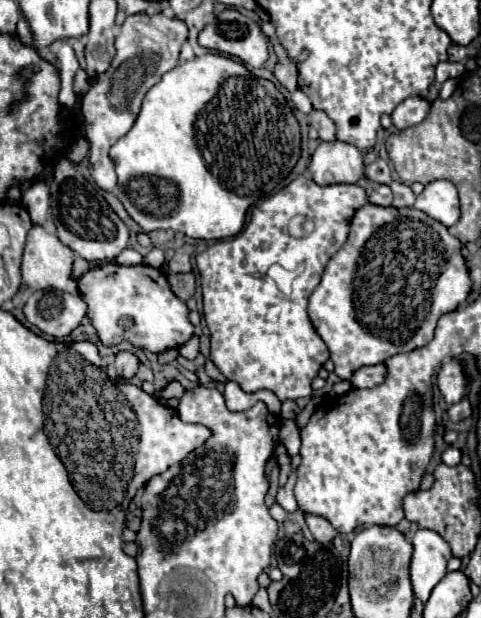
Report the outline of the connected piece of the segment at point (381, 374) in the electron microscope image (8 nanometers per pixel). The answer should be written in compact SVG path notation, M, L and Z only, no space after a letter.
M374 364L374 366L364 366L352 376L352 386L354 388L372 388L378 386L386 380L386 364Z

